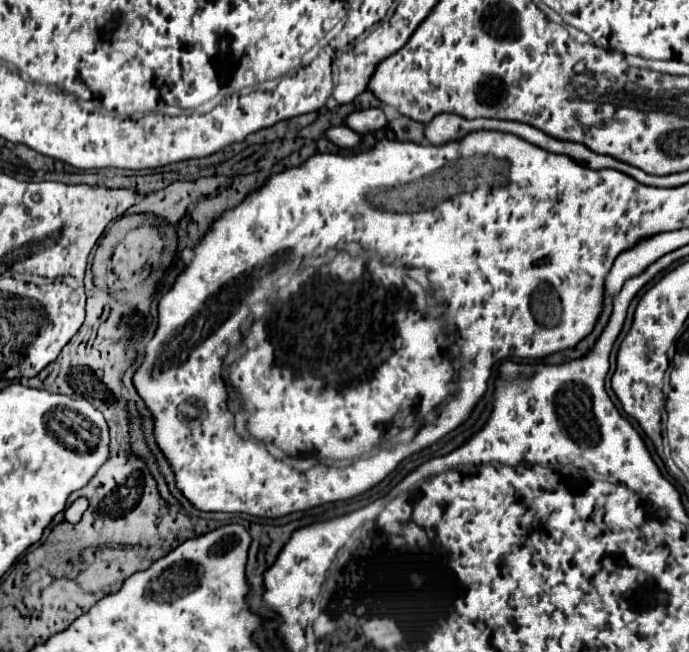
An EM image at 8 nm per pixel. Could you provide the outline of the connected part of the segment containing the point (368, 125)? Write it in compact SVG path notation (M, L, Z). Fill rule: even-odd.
M369 108L369 110L355 110L345 118L345 126L351 128L357 134L365 134L365 132L373 132L379 130L387 124L385 114L381 108Z

